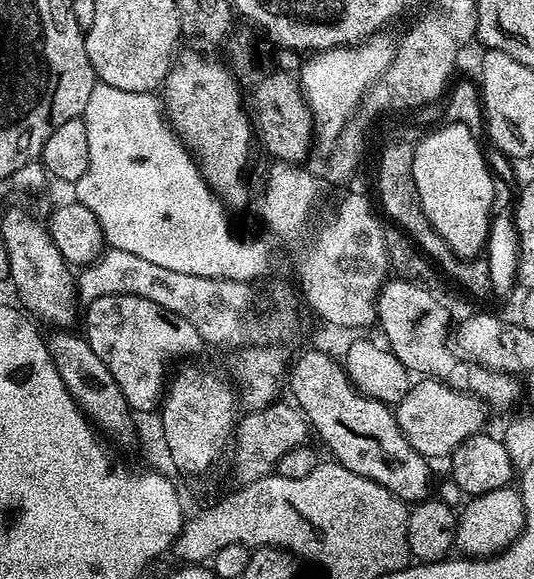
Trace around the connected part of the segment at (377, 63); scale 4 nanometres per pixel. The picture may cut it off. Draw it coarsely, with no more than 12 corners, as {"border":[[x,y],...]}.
{"border":[[375,35],[324,49],[300,84],[327,151],[354,108],[392,63],[396,45]]}

